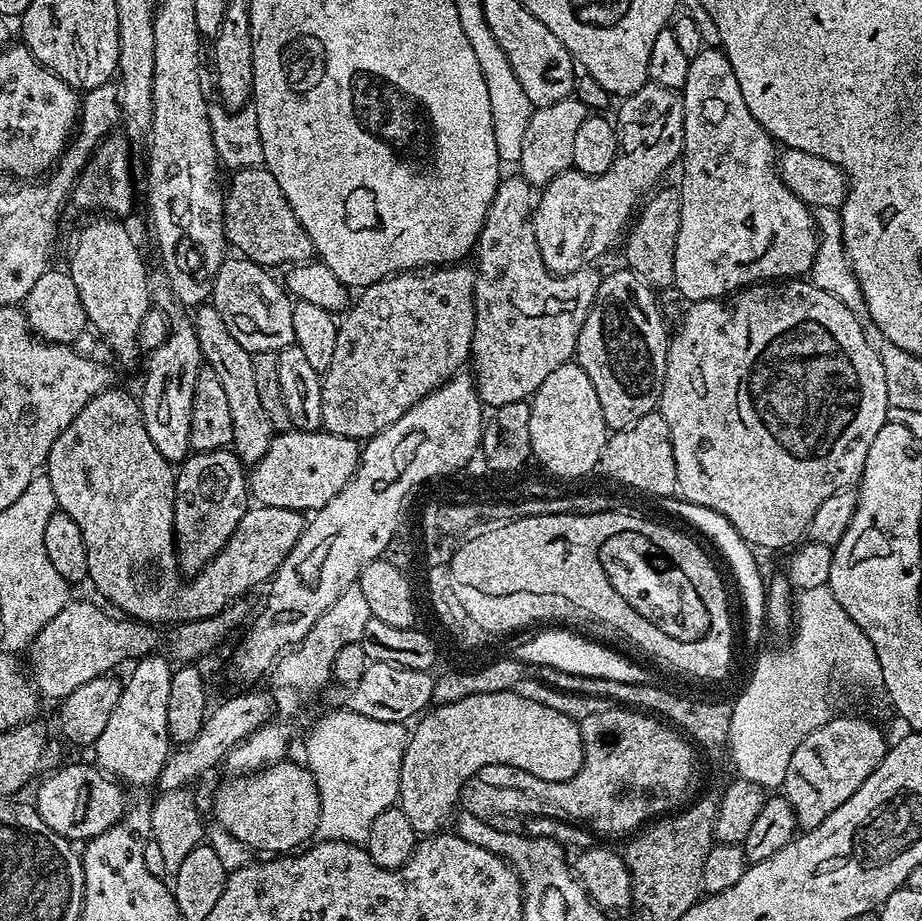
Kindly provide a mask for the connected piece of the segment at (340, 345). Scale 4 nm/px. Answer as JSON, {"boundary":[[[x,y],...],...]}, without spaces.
{"boundary":[[[456,262],[439,270],[401,272],[369,284],[357,295],[360,296],[357,300],[355,297],[336,329],[330,370],[322,373],[323,431],[357,442],[371,441],[382,430],[398,423],[419,400],[453,379],[463,364],[469,363],[476,321],[476,269],[466,265]]]}

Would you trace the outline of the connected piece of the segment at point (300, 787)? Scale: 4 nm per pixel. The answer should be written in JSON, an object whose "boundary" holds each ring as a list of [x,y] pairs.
{"boundary":[[[288,763],[272,764],[251,774],[233,775],[216,792],[217,822],[238,843],[264,852],[260,854],[295,853],[317,835],[320,826],[320,795],[315,778],[303,763]]]}

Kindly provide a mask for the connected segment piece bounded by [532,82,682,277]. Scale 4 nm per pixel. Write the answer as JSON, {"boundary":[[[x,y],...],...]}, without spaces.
{"boundary":[[[646,83],[620,104],[624,116],[616,112],[614,123],[616,136],[624,136],[624,144],[616,144],[616,157],[606,174],[587,176],[567,170],[549,181],[539,193],[540,201],[534,204],[532,218],[534,238],[538,238],[542,262],[556,276],[569,276],[596,262],[592,260],[598,259],[619,238],[620,231],[622,236],[629,227],[638,205],[661,183],[664,171],[681,159],[679,152],[664,152],[664,136],[660,136],[660,144],[648,144],[648,152],[636,148],[636,144],[628,144],[628,120],[636,124],[636,116],[648,116],[648,100],[652,100],[652,96],[656,96],[656,112],[652,112],[652,116],[656,116],[656,120],[676,120],[676,116],[668,112],[668,108],[672,108],[673,89],[667,88],[664,92],[660,89],[662,86]]]}

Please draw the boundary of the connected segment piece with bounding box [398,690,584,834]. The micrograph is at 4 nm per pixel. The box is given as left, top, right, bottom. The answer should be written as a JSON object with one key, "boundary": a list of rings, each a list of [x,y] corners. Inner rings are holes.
{"boundary":[[[513,690],[478,693],[437,709],[421,715],[418,720],[420,725],[411,729],[400,771],[398,806],[404,811],[406,818],[410,818],[410,826],[414,826],[418,834],[420,804],[428,804],[428,808],[432,808],[432,816],[436,816],[436,812],[448,812],[448,804],[458,804],[460,789],[486,766],[509,764],[543,780],[562,782],[574,778],[584,765],[584,743],[579,723],[566,714],[559,713],[557,709],[528,701]]]}

